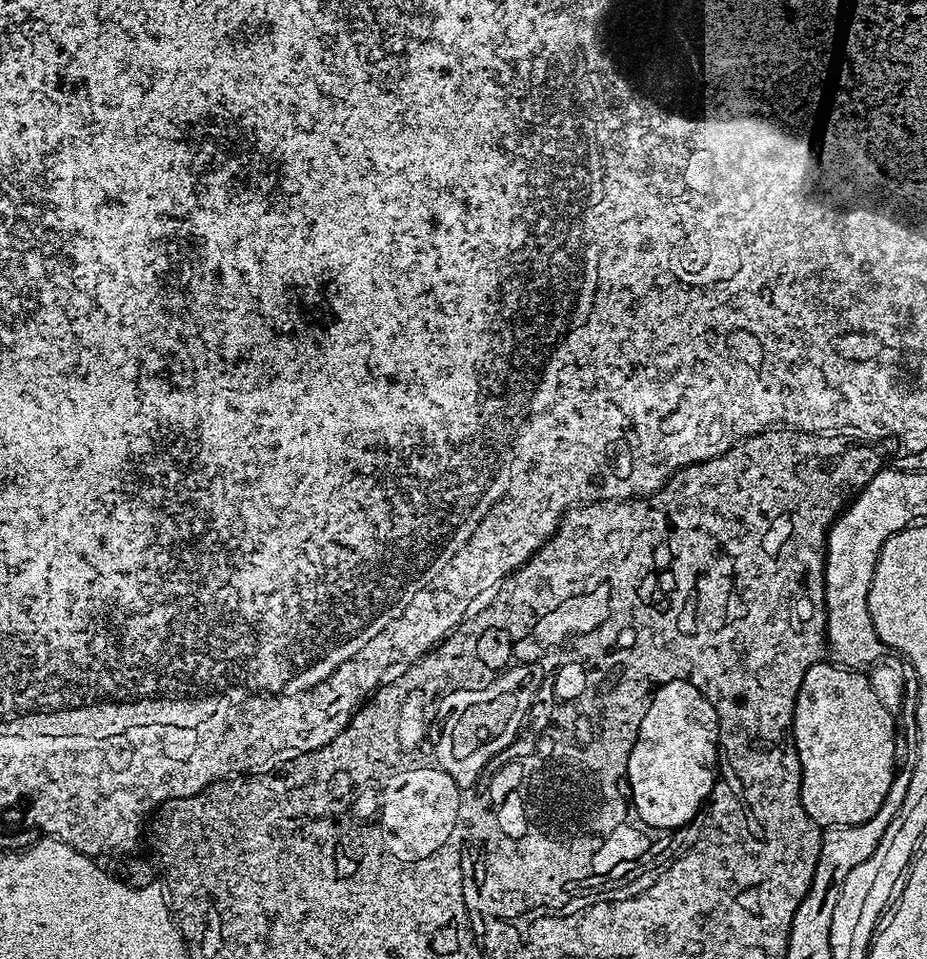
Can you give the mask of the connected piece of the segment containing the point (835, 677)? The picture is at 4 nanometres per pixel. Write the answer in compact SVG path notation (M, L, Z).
M826 660L814 662L811 667L805 669L802 686L796 692L795 714L791 717L792 741L796 745L796 753L799 756L801 781L800 797L802 798L804 812L810 814L810 818L820 827L840 827L842 825L858 825L872 818L881 809L882 802L889 793L889 788L896 779L894 762L896 760L896 740L898 744L898 726L895 715L891 714L879 701L873 692L867 675L858 670L843 668Z

